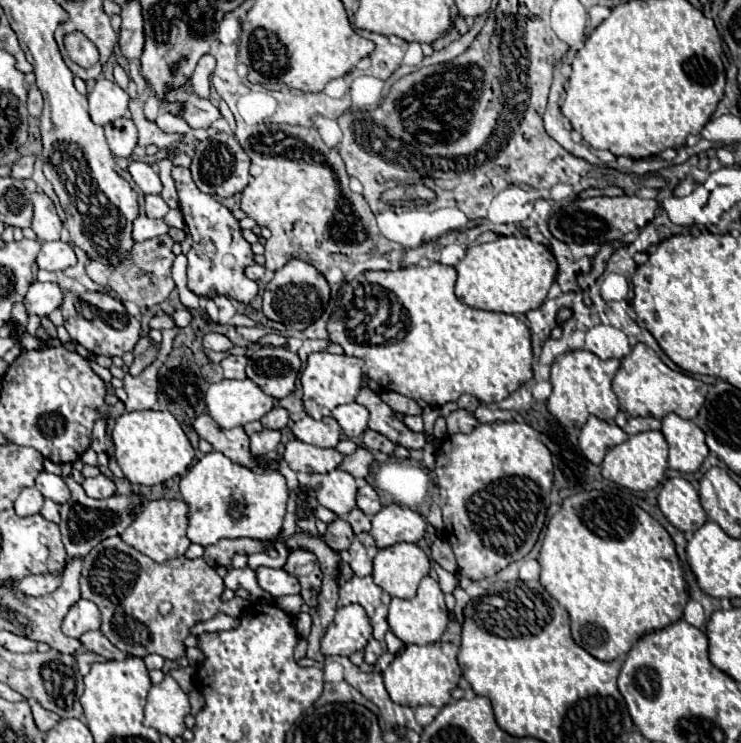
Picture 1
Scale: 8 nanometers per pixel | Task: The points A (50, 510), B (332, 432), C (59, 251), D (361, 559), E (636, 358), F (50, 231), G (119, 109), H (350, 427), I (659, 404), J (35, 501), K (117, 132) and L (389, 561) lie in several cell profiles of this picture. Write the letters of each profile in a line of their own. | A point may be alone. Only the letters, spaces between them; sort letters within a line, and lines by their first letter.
A
B
C
D
E I
F
G
H
J
K
L

